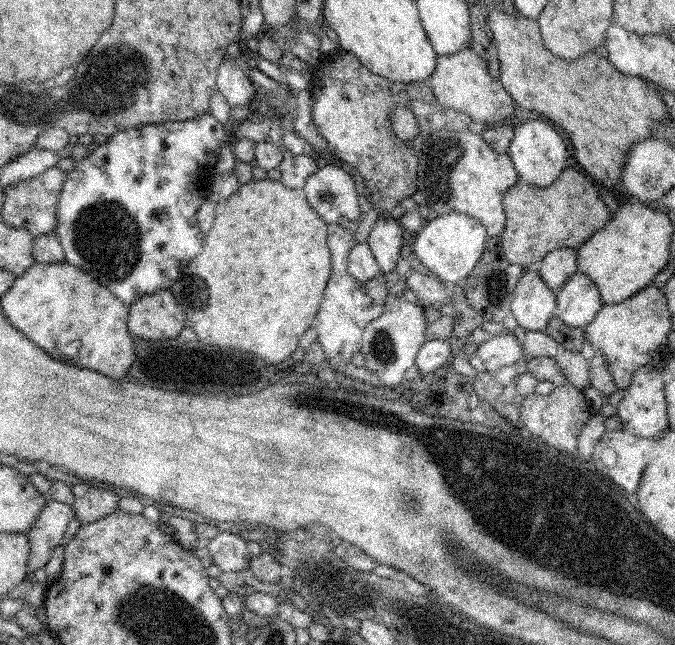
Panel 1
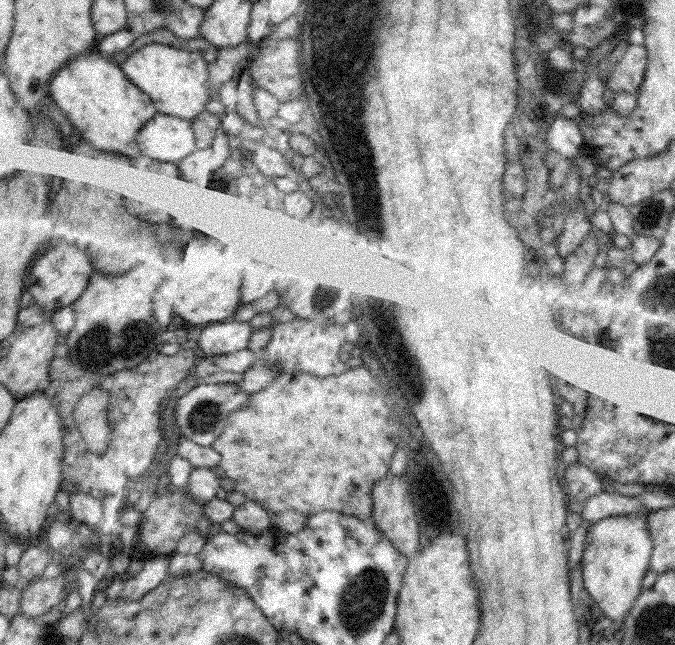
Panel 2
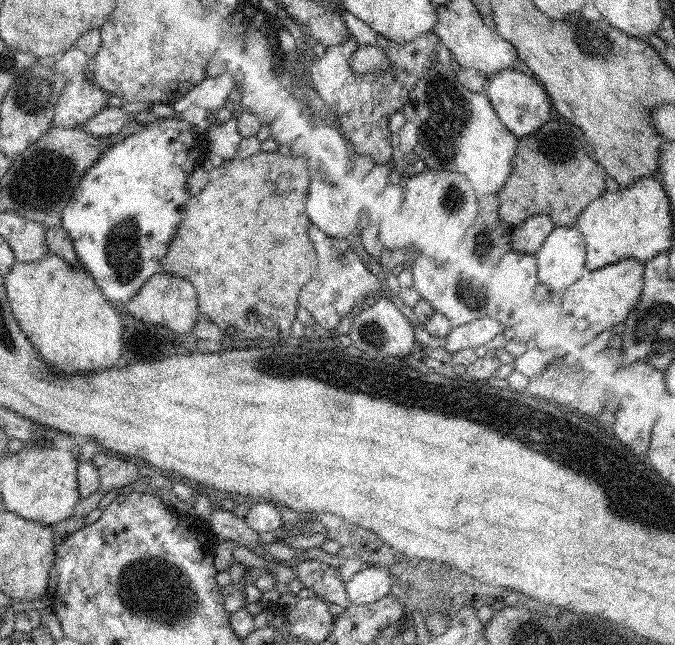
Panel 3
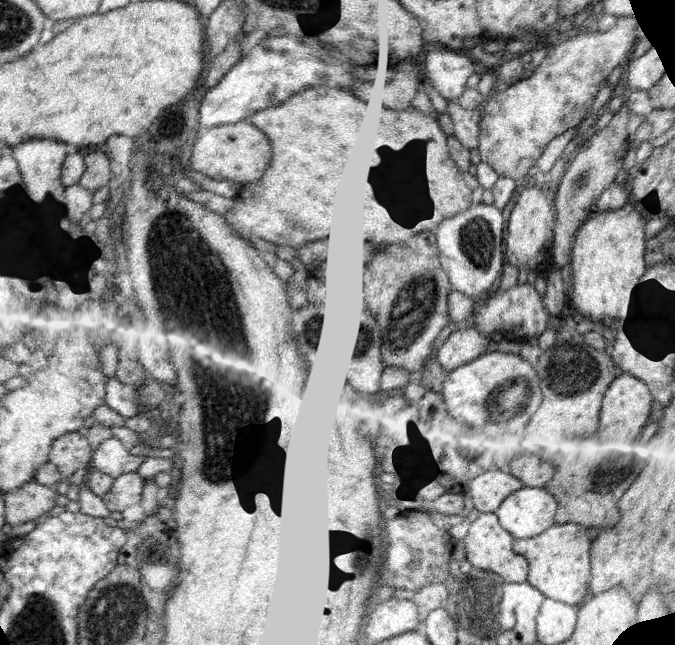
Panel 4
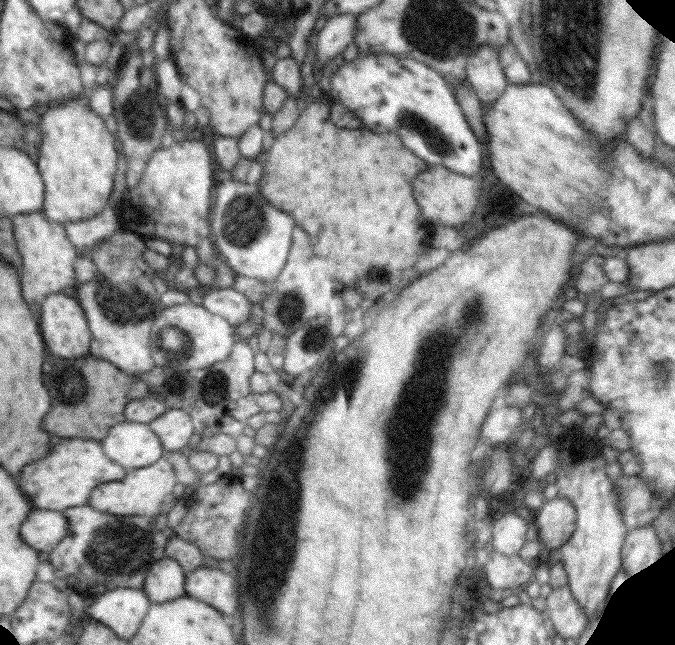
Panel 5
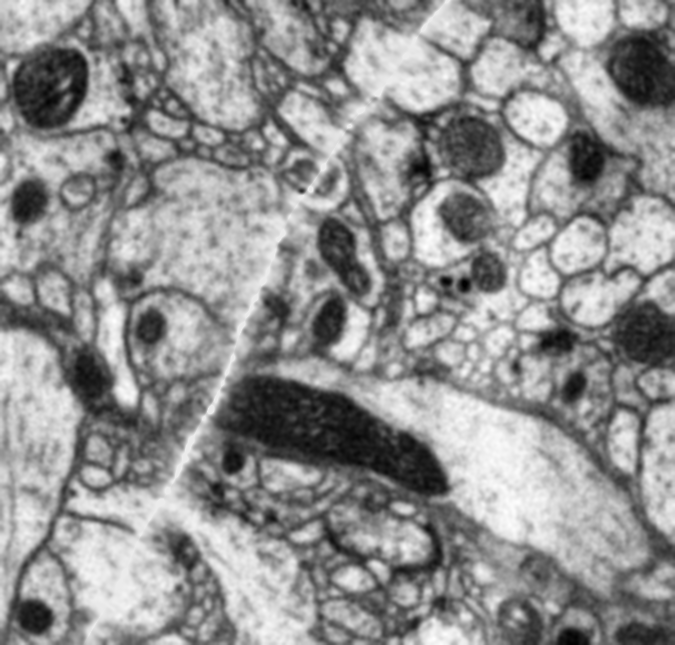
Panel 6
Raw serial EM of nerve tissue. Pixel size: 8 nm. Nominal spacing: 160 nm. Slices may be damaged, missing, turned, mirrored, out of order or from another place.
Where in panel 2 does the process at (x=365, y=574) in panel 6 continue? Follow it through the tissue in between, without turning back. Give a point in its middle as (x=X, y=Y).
(x=566, y=137)

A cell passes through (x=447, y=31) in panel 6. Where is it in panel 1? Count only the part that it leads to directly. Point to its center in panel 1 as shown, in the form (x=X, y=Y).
(x=446, y=18)

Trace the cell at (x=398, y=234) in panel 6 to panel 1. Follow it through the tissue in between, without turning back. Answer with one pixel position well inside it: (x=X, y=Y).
(x=386, y=242)

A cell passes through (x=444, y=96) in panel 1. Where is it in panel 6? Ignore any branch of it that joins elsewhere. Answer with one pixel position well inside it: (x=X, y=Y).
(x=501, y=70)

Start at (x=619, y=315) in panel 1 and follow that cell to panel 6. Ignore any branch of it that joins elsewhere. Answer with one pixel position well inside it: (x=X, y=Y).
(x=592, y=300)

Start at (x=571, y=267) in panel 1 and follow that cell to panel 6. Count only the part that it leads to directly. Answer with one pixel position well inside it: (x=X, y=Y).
(x=538, y=232)

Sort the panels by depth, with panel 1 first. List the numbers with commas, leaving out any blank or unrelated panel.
1, 2, 3, 5, 4, 6

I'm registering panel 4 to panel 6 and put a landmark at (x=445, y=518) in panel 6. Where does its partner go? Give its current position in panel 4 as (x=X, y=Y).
(x=188, y=497)

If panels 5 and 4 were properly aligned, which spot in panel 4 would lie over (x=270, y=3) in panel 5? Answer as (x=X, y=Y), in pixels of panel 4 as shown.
(x=504, y=55)

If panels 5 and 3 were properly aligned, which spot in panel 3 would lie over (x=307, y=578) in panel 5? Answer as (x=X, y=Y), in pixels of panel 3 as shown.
(x=561, y=480)

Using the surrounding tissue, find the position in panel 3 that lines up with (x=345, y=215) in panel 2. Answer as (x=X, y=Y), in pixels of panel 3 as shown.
(x=408, y=369)

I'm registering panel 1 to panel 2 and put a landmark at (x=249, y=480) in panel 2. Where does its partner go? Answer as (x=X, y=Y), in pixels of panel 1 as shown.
(x=252, y=201)

